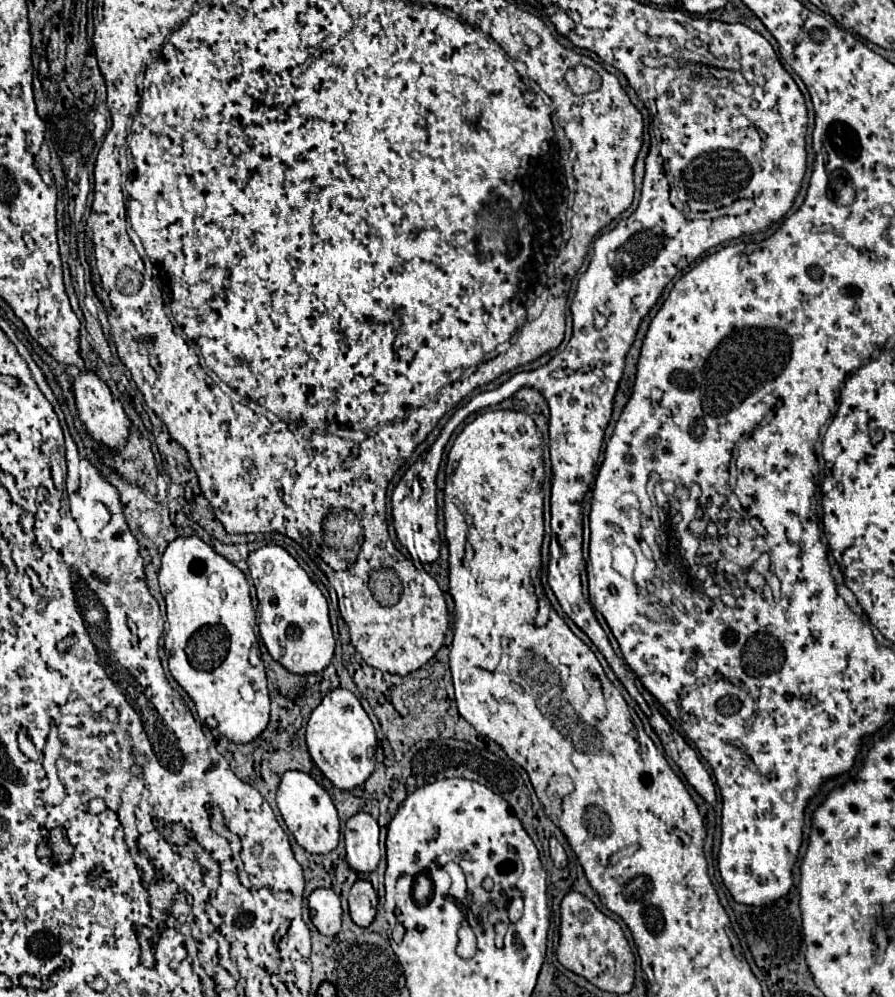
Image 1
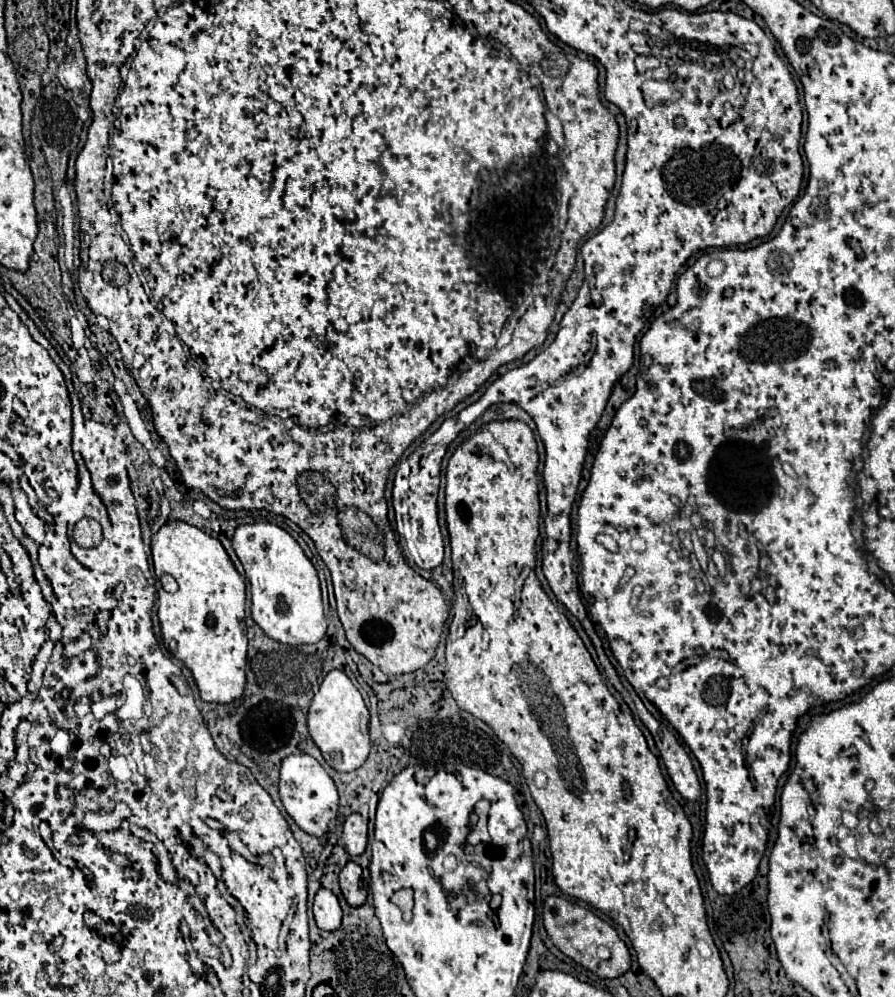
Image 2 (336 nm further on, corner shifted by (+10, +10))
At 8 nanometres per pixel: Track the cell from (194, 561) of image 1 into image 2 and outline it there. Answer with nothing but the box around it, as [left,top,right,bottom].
[151,522,248,704]

